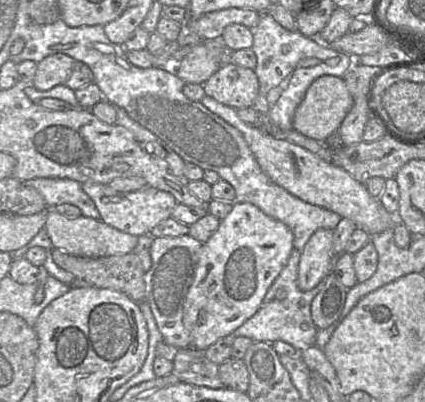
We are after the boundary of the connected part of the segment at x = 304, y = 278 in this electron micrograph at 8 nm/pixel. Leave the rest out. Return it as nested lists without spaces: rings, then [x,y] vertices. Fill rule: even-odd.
[[[320,228],[314,232],[301,252],[297,285],[301,291],[318,286],[333,271],[334,229]]]

